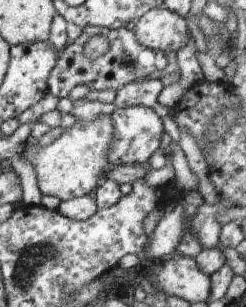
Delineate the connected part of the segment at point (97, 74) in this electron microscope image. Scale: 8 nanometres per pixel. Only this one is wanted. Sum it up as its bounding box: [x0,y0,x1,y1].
[48,26,169,98]

